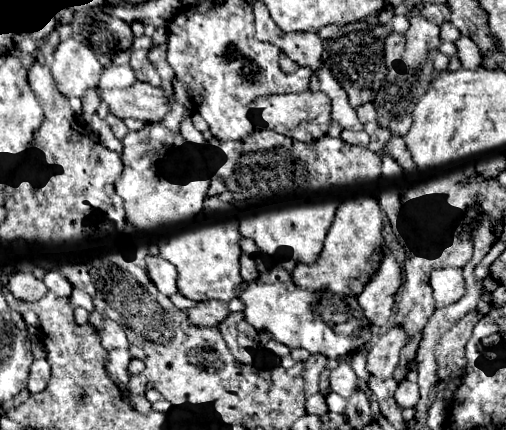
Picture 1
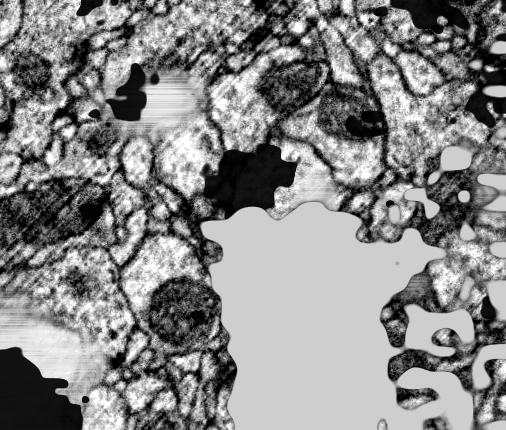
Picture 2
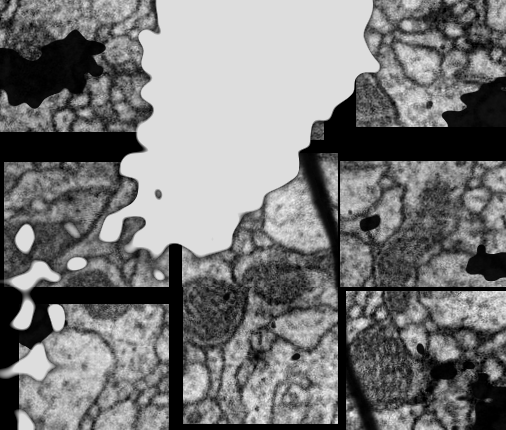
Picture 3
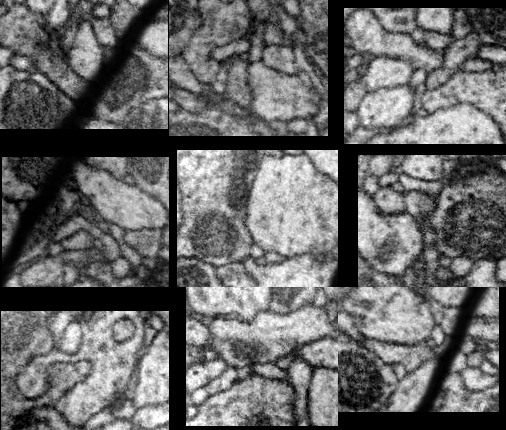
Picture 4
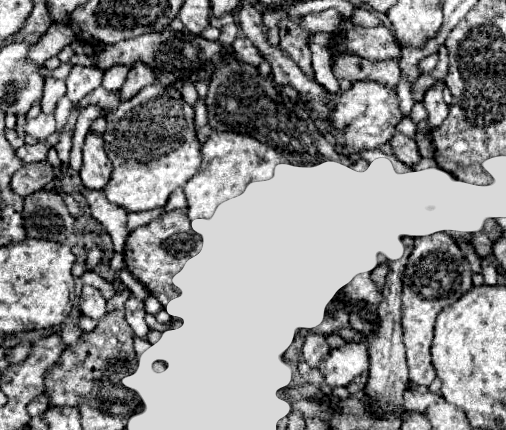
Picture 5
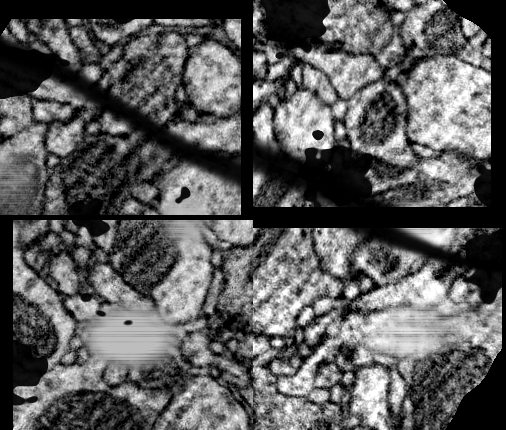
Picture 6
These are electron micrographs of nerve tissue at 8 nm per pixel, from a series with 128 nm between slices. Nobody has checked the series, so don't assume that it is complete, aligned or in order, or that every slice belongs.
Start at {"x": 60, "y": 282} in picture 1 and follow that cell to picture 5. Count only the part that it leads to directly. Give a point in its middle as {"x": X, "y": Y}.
{"x": 434, "y": 102}

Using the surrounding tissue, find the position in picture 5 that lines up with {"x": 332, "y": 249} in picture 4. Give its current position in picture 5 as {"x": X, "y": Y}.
{"x": 268, "y": 158}

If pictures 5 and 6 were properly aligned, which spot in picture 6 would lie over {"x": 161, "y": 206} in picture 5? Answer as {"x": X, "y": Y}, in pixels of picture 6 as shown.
{"x": 212, "y": 275}

